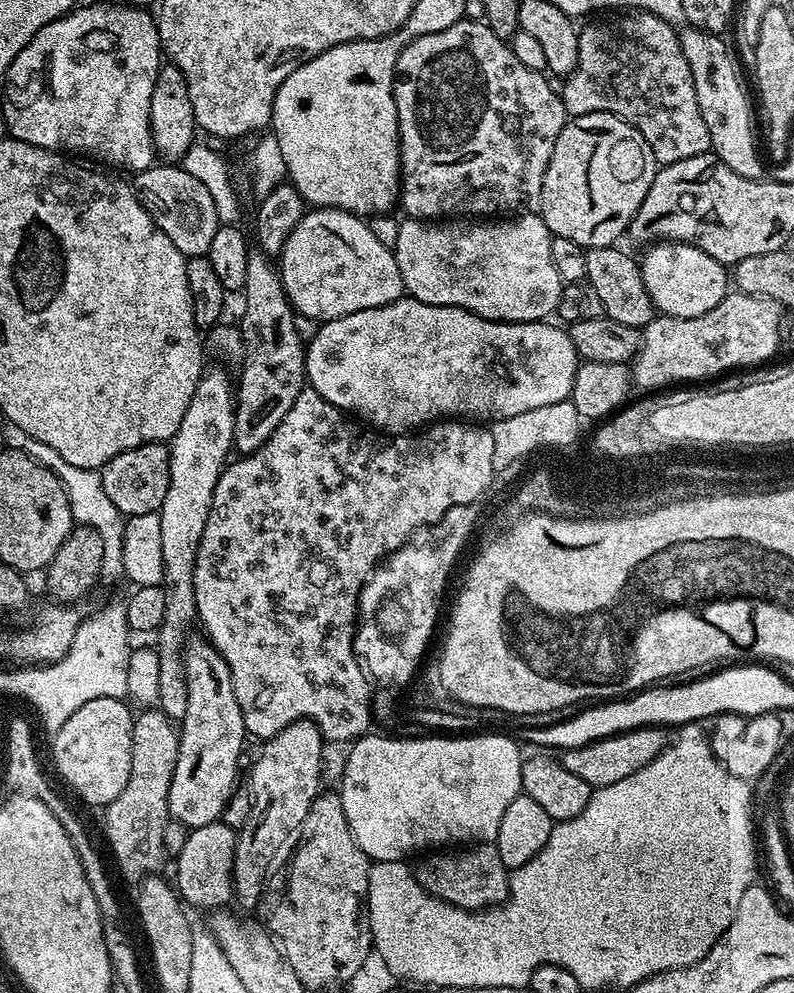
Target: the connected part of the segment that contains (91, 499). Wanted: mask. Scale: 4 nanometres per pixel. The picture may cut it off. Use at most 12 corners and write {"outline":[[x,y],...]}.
{"outline":[[9,427],[7,447],[62,482],[79,526],[98,530],[103,575],[124,576],[124,521],[95,468]]}

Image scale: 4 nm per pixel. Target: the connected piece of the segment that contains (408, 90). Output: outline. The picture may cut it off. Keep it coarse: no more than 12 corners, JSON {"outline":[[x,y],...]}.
{"outline":[[460,18],[400,52],[405,217],[536,214],[566,123]]}

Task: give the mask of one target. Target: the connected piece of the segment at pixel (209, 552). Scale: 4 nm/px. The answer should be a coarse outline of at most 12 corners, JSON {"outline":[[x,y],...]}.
{"outline":[[306,386],[225,467],[199,627],[244,731],[373,727],[352,648],[400,520],[496,471],[479,423],[411,434]]}

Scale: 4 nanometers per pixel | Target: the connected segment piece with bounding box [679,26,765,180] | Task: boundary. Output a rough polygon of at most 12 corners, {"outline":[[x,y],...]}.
{"outline":[[681,27],[711,151],[761,179],[754,100],[723,35]]}

